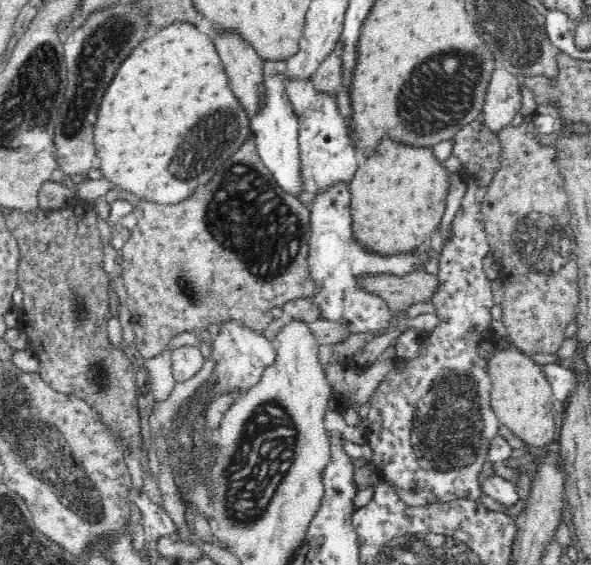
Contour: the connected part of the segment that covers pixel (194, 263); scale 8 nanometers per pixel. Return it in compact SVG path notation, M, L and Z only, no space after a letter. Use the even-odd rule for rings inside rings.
M245 138L240 146L231 154L231 157L227 159L221 168L219 168L212 176L207 185L199 184L195 187L195 191L186 197L179 203L173 205L163 205L155 203L143 197L135 197L131 193L121 190L117 185L113 185L111 181L107 179L90 180L87 178L81 178L75 180L74 196L77 196L80 200L91 202L94 197L106 196L112 198L126 197L133 200L135 204L135 215L137 225L129 230L129 237L125 240L122 246L122 251L119 253L118 263L121 267L120 275L124 278L125 287L127 287L128 299L127 307L129 309L129 323L132 324L133 333L135 334L135 356L143 358L152 358L159 355L171 338L179 335L180 333L191 332L194 329L207 329L211 323L218 323L229 318L237 318L243 320L247 326L253 328L256 332L263 333L267 325L272 320L270 310L275 307L282 307L283 303L287 300L303 296L315 296L315 293L319 291L319 286L313 281L313 274L309 269L308 257L309 257L309 241L311 237L310 228L310 210L307 205L303 204L299 198L287 196L285 191L278 187L278 183L275 181L270 171L263 166L261 158L256 148L256 143L251 139ZM245 229L247 233L251 235L251 239L245 239Z

